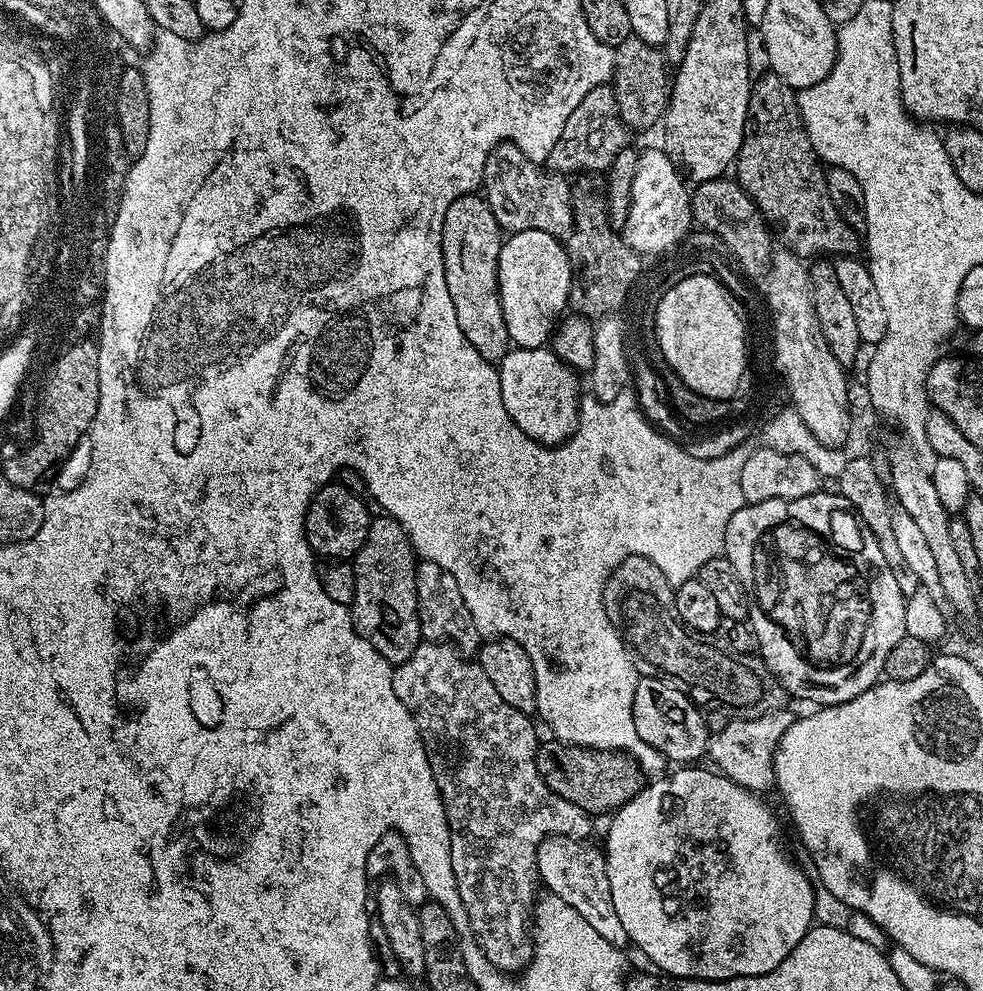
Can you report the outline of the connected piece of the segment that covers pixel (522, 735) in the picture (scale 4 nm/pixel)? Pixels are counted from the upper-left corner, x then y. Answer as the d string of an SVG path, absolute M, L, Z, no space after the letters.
M422 642L410 654L410 658L406 658L401 664L395 665L392 681L394 682L394 694L398 694L402 706L406 706L406 710L410 710L410 714L418 726L418 734L422 738L426 758L430 762L430 770L434 774L440 797L444 803L448 829L450 830L450 866L454 870L458 894L468 915L467 927L472 927L472 932L476 935L475 943L495 968L499 968L502 972L516 974L525 968L532 958L530 917L533 915L534 905L538 899L538 891L536 892L536 884L538 888L538 873L536 871L538 846L548 836L585 838L584 836L591 834L594 820L587 812L583 812L581 808L574 806L574 802L566 802L566 798L554 794L548 789L546 782L542 782L542 774L538 774L538 766L536 765L538 737L536 737L536 728L532 725L533 717L522 710L514 710L514 706L509 706L500 697L498 690L494 690L494 685L490 682L490 678L486 678L486 674L481 670L479 663L472 661L471 664L468 660L471 659L465 653L447 642Z

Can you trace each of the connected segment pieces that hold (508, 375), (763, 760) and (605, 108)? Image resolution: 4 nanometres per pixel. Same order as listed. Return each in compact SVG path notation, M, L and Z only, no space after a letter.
M513 347L498 361L500 374L500 389L502 402L506 406L506 414L530 439L537 444L559 446L569 440L576 433L576 426L580 422L580 380L572 367L557 358L551 347L543 348L517 348Z
M788 710L770 712L767 716L759 716L753 720L735 718L726 730L711 734L708 742L707 759L717 764L723 775L731 778L738 786L750 792L765 794L772 792L776 787L773 758L776 756L776 747L780 745L782 734L792 725L793 713Z
M611 83L599 84L590 90L590 94L586 94L586 98L582 98L582 102L578 102L574 114L566 118L566 126L562 126L562 134L558 142L554 142L554 150L550 150L546 167L549 172L565 178L577 174L607 173L610 162L614 162L614 158L618 158L618 154L629 147L628 136L630 130L620 121Z

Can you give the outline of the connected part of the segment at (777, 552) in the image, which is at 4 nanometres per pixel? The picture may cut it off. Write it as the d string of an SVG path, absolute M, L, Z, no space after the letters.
M821 490L806 498L744 504L736 511L734 518L730 518L724 535L723 555L727 556L734 566L740 584L744 587L744 595L748 597L747 621L752 625L752 633L756 636L759 659L763 660L765 666L775 674L776 680L789 697L797 696L800 700L809 700L812 706L850 702L858 698L858 694L874 687L884 676L886 654L890 654L890 650L894 650L894 646L898 646L898 642L906 634L906 610L904 609L906 597L902 594L902 590L898 590L894 570L886 566L886 558L882 558L882 550L874 534L862 527L859 516L846 502L846 498L835 491L832 492Z

